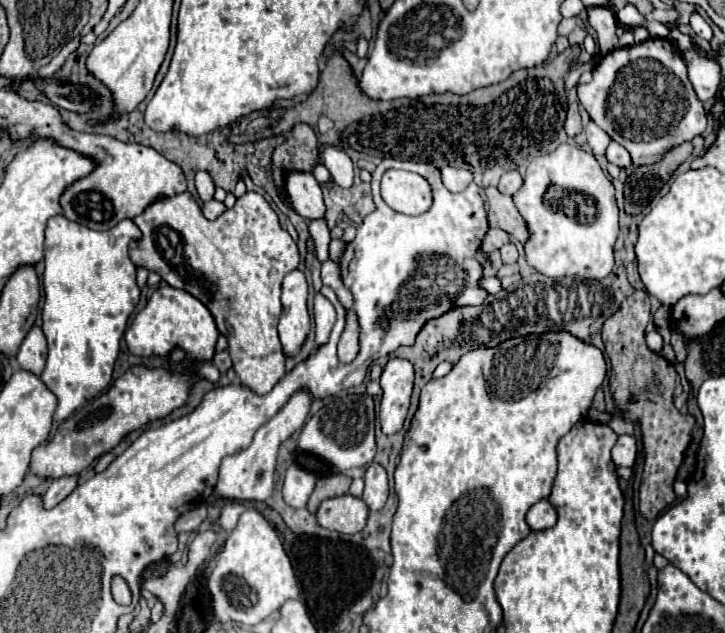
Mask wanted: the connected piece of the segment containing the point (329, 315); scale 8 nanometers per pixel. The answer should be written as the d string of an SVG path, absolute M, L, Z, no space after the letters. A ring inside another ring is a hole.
M319 292L315 296L313 316L315 316L315 346L321 348L329 340L329 334L331 334L331 328L335 322L335 310L333 310L331 302L327 298L323 298Z

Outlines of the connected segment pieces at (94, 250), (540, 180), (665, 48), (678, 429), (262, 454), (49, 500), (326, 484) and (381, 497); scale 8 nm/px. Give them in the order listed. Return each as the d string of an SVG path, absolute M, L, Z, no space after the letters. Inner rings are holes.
M53 216L45 228L45 306L43 306L43 334L47 338L47 366L41 374L43 384L57 396L57 410L53 420L63 422L69 418L83 402L95 398L109 382L113 374L113 364L119 354L119 342L125 332L129 314L139 302L139 286L135 284L135 266L129 260L129 242L141 238L133 220L121 220L117 226L105 232L97 232L67 218Z
M561 144L555 152L537 156L527 166L525 182L521 190L513 194L513 202L529 230L529 240L523 244L527 264L537 272L547 278L581 276L585 280L603 280L613 270L613 244L619 234L619 210L615 204L615 188L603 174L593 154L569 144Z
M667 38L611 50L593 70L593 80L577 86L577 96L591 120L629 150L633 166L659 162L669 150L701 136L707 128L707 114L687 78L687 64Z
M635 290L619 308L617 314L613 314L605 324L603 324L603 342L605 350L611 360L611 392L617 400L617 412L629 420L639 422L641 432L643 432L643 450L645 450L645 468L643 468L643 480L641 480L641 490L639 490L639 510L645 518L655 520L667 506L671 506L677 496L673 492L673 482L679 464L683 462L683 452L687 450L691 442L691 430L693 430L693 416L683 416L675 406L673 406L673 388L675 388L675 378L677 372L671 362L667 362L661 354L655 354L647 348L645 344L645 326L649 322L649 294L645 290Z
M299 388L289 402L267 422L263 424L251 442L251 446L239 454L225 456L219 468L219 480L215 484L215 494L223 500L257 500L265 502L273 492L273 476L275 476L275 462L277 450L283 440L287 440L295 430L299 430L309 414L311 408L311 394L305 388Z
M63 476L63 478L57 478L51 482L51 486L47 488L47 492L43 494L41 498L41 504L45 510L51 510L55 508L61 500L65 500L71 490L77 486L77 476Z
M331 474L331 476L325 476L325 478L319 478L317 484L315 484L315 490L309 498L309 512L315 512L319 502L325 500L325 498L333 498L333 496L343 496L349 492L349 484L351 484L351 478L345 476L345 474Z
M371 464L365 472L365 492L363 492L363 502L369 506L369 510L381 510L385 506L389 494L389 484L387 484L387 472L379 464Z

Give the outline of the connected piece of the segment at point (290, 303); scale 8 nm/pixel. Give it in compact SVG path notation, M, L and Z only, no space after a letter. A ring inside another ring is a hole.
M293 270L283 280L283 314L279 318L279 340L287 356L295 356L309 334L307 282L301 270Z

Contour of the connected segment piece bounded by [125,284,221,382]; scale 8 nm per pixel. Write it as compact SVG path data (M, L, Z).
M161 284L153 292L147 306L135 316L131 328L125 332L125 342L129 350L137 356L157 354L165 358L173 346L183 348L189 354L189 358L199 362L195 370L209 382L221 380L221 372L215 366L211 366L211 356L215 352L217 338L219 338L219 332L217 332L217 326L209 308L201 300L197 300L193 294L185 290L177 290L169 284Z

